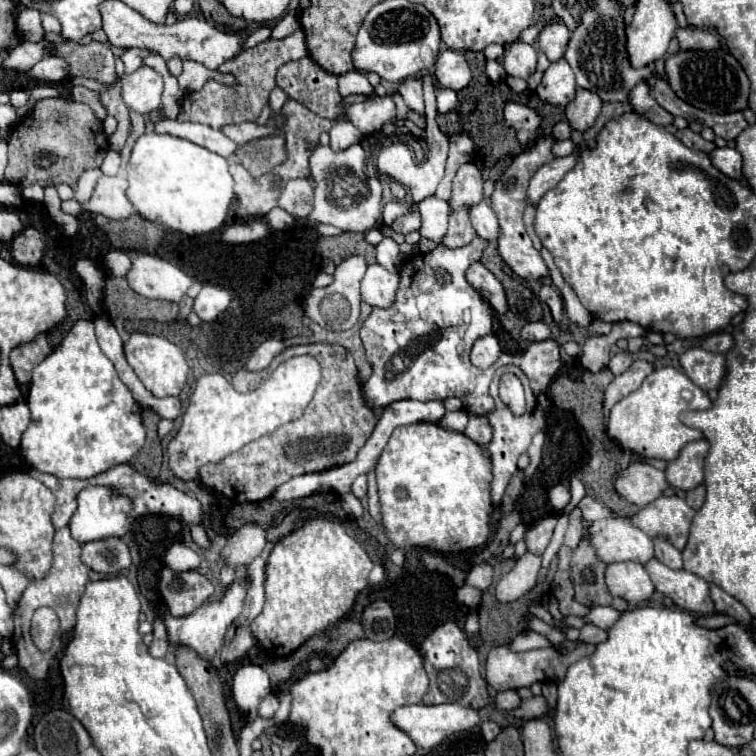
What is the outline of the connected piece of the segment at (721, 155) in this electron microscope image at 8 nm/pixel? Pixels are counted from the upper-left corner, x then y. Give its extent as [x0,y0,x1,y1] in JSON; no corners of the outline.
[710,146,742,180]

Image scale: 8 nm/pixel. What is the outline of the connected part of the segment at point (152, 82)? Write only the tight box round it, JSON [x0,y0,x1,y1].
[122,66,162,114]

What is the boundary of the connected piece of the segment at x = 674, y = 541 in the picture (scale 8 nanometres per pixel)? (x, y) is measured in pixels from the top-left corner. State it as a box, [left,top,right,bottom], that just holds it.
[630,496,696,550]

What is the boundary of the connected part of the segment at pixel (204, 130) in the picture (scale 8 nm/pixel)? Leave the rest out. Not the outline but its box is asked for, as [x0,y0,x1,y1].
[154,120,238,158]

